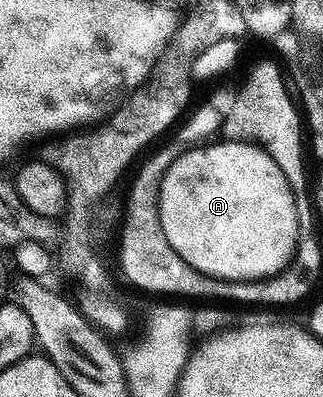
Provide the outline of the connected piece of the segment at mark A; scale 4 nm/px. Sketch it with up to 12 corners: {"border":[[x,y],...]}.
{"border":[[191,147],[159,188],[165,239],[223,281],[279,273],[299,240],[281,167]]}

